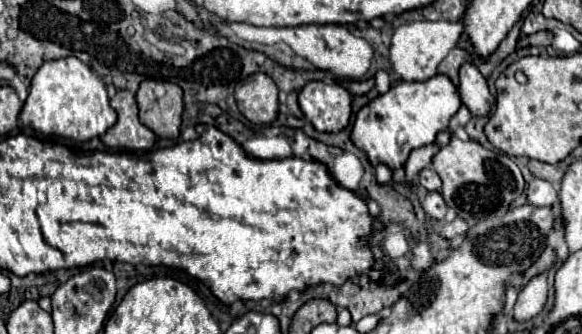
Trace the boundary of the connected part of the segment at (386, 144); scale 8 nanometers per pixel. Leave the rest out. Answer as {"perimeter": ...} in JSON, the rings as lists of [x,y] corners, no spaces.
{"perimeter":[[[435,75],[421,83],[399,81],[385,95],[375,97],[357,113],[351,141],[367,155],[373,167],[383,163],[389,169],[399,169],[405,165],[413,149],[431,145],[435,135],[447,129],[449,119],[457,113],[459,107],[459,91],[445,75]]]}

